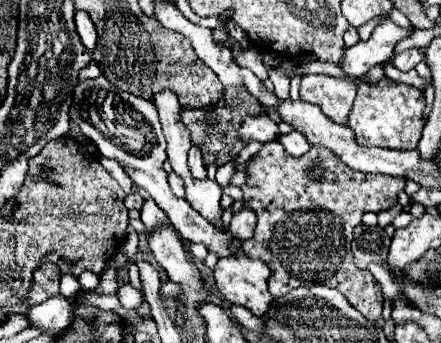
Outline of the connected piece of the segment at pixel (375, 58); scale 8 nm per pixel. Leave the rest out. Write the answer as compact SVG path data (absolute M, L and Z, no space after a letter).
M390 18L376 26L370 40L358 42L356 46L344 50L344 58L338 64L350 76L364 76L372 66L384 64L390 60L392 50L398 40L406 38L410 30L396 26Z

